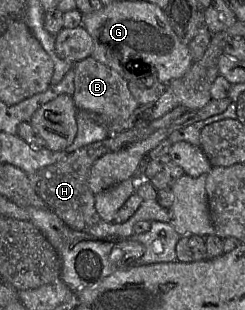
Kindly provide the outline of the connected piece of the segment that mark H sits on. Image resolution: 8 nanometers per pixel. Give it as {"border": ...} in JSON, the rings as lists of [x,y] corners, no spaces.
{"border":[[[135,126],[130,130],[113,132],[108,138],[81,147],[67,154],[60,161],[28,174],[31,186],[37,195],[46,203],[68,227],[75,231],[85,232],[100,222],[101,218],[95,209],[95,198],[88,186],[89,171],[96,160],[108,153],[117,152],[144,138],[144,127]]]}

